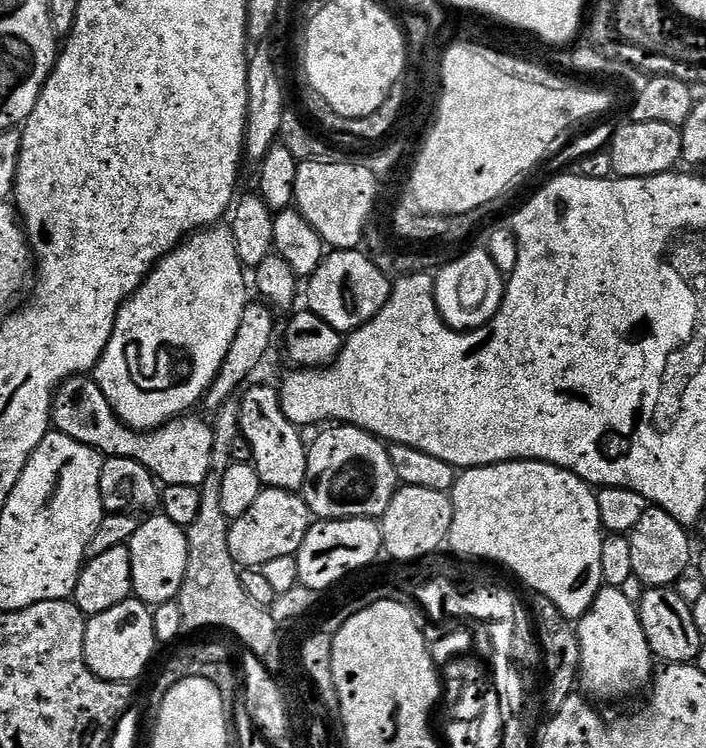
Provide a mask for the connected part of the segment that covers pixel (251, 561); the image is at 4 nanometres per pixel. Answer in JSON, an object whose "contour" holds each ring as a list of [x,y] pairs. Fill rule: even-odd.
{"contour":[[[261,487],[254,506],[242,514],[242,518],[231,521],[228,525],[230,554],[241,569],[263,569],[266,562],[273,558],[295,556],[306,538],[309,528],[314,523],[312,511],[306,506],[300,492],[287,492],[277,488]]]}

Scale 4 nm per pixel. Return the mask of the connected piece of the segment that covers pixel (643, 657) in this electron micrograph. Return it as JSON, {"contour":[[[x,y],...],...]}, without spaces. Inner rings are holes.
{"contour":[[[601,588],[590,610],[580,617],[576,628],[580,639],[578,684],[597,701],[616,700],[639,688],[647,689],[654,675],[654,657],[642,630],[640,613],[634,600],[626,593],[619,588]]]}

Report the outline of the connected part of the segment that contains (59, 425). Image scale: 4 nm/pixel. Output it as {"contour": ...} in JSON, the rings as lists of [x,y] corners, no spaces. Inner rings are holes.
{"contour":[[[88,374],[63,380],[52,398],[52,424],[55,431],[96,449],[101,457],[121,456],[137,460],[164,486],[173,484],[199,488],[210,470],[214,450],[212,425],[207,419],[199,420],[192,415],[196,414],[169,420],[159,428],[137,431],[128,427],[116,416],[106,394],[102,394],[95,379]]]}

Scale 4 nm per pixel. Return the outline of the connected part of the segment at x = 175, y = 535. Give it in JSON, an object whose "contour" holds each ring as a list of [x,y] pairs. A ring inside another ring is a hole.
{"contour":[[[152,514],[147,521],[140,523],[138,530],[128,541],[127,547],[130,550],[130,566],[132,567],[132,590],[135,599],[143,604],[155,606],[176,600],[182,590],[182,582],[186,578],[186,558],[188,557],[188,533],[185,529],[179,528],[170,518],[163,514]]]}

